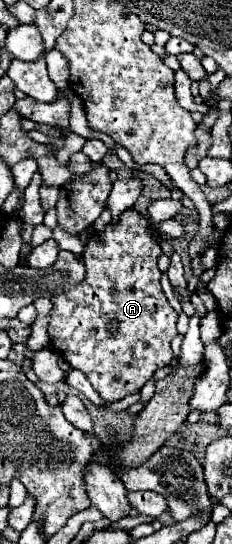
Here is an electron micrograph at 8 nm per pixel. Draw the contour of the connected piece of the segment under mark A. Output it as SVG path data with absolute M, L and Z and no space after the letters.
M127 210L117 224L111 222L103 232L95 232L83 252L87 268L85 280L73 290L53 298L51 320L47 326L49 348L73 368L81 370L105 402L117 402L129 394L137 394L153 372L165 368L173 358L171 340L177 336L177 312L161 290L161 270L157 268L161 246L151 238L149 226L145 216Z

